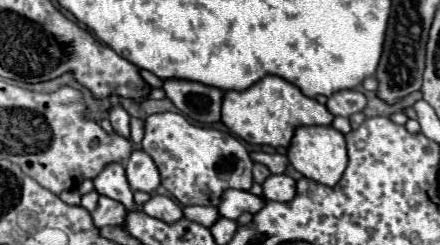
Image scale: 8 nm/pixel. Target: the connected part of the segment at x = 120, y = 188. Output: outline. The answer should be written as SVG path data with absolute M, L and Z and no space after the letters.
M109 164L95 180L95 190L101 196L113 198L117 202L121 202L125 208L129 210L139 210L139 206L133 202L133 190L129 188L127 176L125 176L125 168L121 164Z

